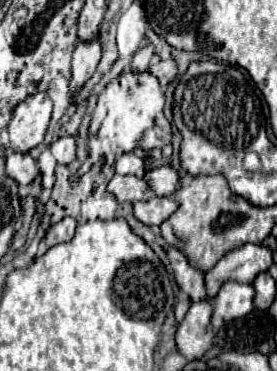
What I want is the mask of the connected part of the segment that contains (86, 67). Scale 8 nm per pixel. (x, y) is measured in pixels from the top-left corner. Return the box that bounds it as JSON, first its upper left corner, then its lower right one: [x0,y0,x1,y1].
[71,41,101,95]

